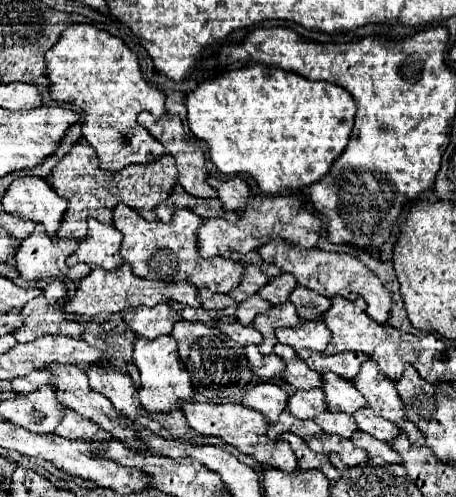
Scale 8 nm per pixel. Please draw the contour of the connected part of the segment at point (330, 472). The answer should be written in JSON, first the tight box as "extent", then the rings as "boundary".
{"extent":[286,434,342,480],"boundary":[[[286,434],[286,440],[290,442],[296,458],[298,458],[298,466],[300,470],[320,470],[324,476],[328,476],[328,480],[340,480],[342,474],[340,470],[336,470],[328,456],[326,454],[316,454],[314,450],[308,448],[306,440],[298,438],[298,436],[292,436],[292,434]]]}

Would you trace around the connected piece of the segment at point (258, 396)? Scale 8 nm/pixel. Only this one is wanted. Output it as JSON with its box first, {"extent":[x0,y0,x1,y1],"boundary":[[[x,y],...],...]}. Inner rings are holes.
{"extent":[242,382,288,424],"boundary":[[[264,382],[264,384],[256,384],[252,386],[242,404],[252,408],[252,410],[258,410],[266,416],[266,420],[272,424],[276,422],[276,418],[282,414],[282,410],[286,408],[288,404],[288,392],[284,388],[280,388],[278,384],[274,382]]]}

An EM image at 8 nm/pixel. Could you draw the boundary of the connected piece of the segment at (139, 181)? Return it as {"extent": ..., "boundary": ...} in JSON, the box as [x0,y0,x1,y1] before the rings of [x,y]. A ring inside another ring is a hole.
{"extent":[48,142,178,242],"boundary":[[[78,142],[70,148],[70,154],[58,162],[58,166],[54,168],[48,182],[52,184],[52,188],[56,190],[58,196],[68,200],[68,210],[64,214],[58,236],[74,238],[80,242],[86,236],[86,218],[88,218],[90,210],[98,210],[98,208],[114,210],[116,204],[122,202],[122,204],[130,206],[132,210],[136,210],[138,214],[142,214],[144,218],[158,220],[154,210],[160,202],[164,202],[164,198],[168,198],[168,194],[172,194],[174,186],[178,184],[178,168],[176,168],[176,160],[170,154],[166,154],[166,156],[158,158],[156,162],[134,164],[134,166],[126,166],[124,170],[120,170],[116,174],[108,174],[108,172],[100,170],[98,162],[94,164],[92,148],[86,146],[86,142]]]}

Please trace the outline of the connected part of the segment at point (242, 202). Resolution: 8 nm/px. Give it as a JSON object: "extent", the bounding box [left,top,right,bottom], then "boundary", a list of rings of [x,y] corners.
{"extent":[210,178,250,212],"boundary":[[[232,178],[232,180],[210,180],[214,182],[214,188],[218,192],[218,198],[224,204],[224,210],[234,210],[234,212],[242,212],[244,206],[248,204],[250,198],[250,186],[246,180],[242,178]]]}

